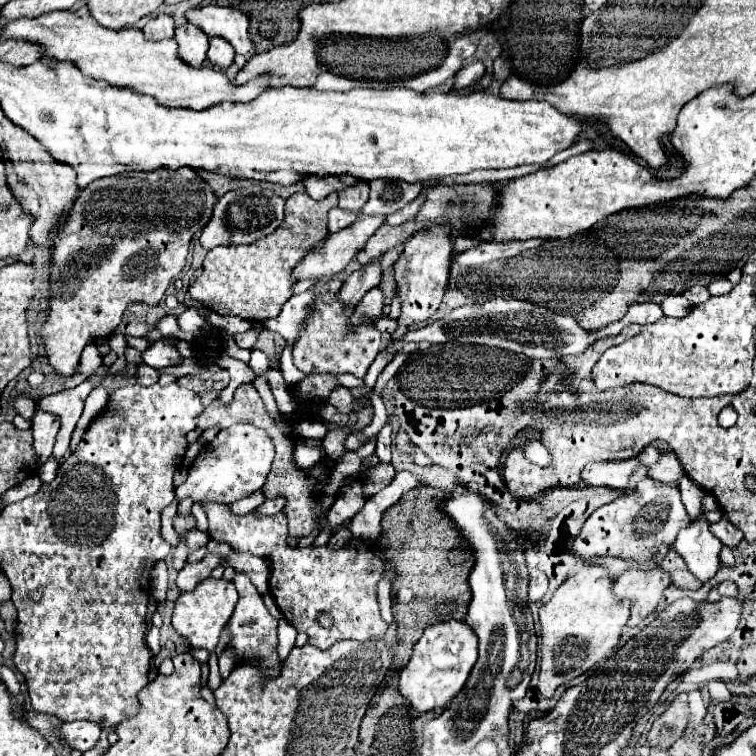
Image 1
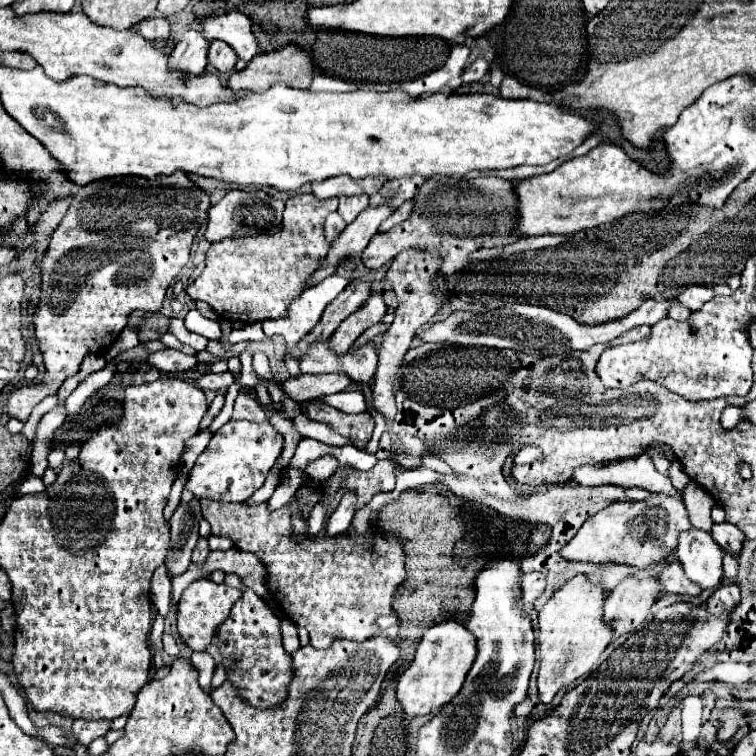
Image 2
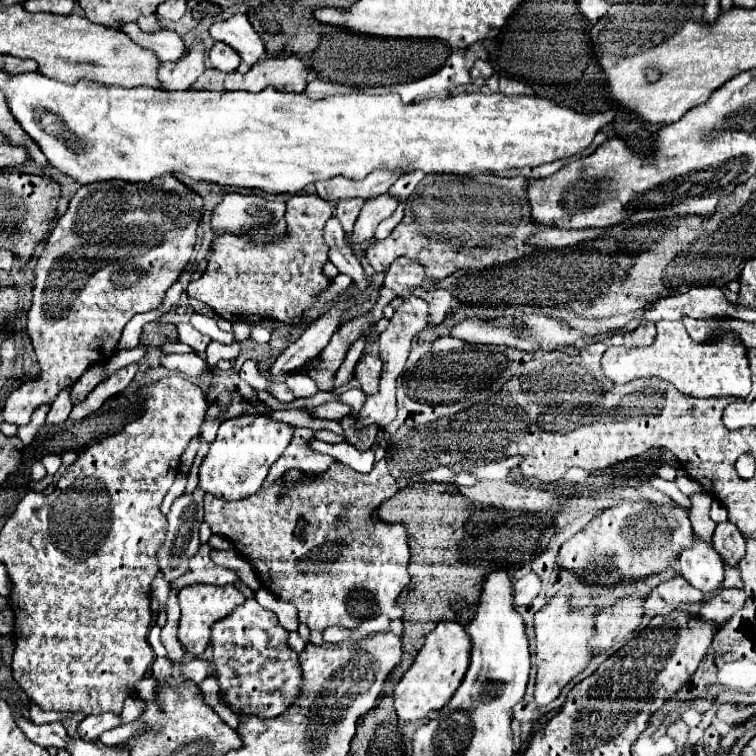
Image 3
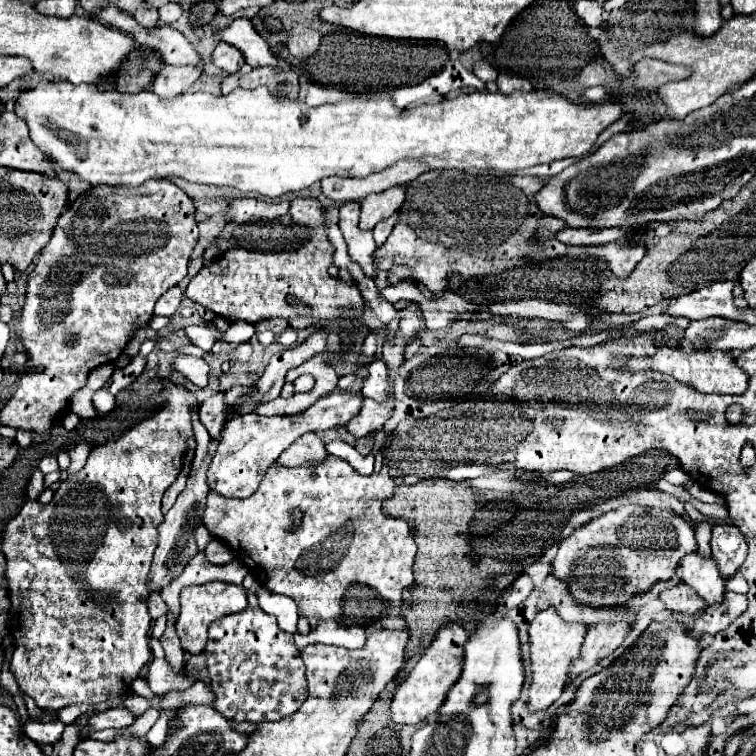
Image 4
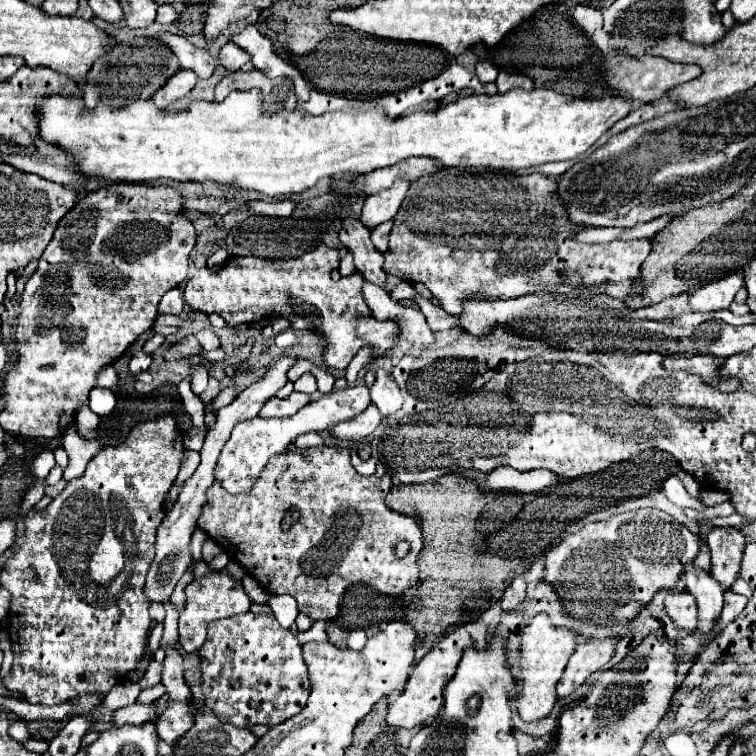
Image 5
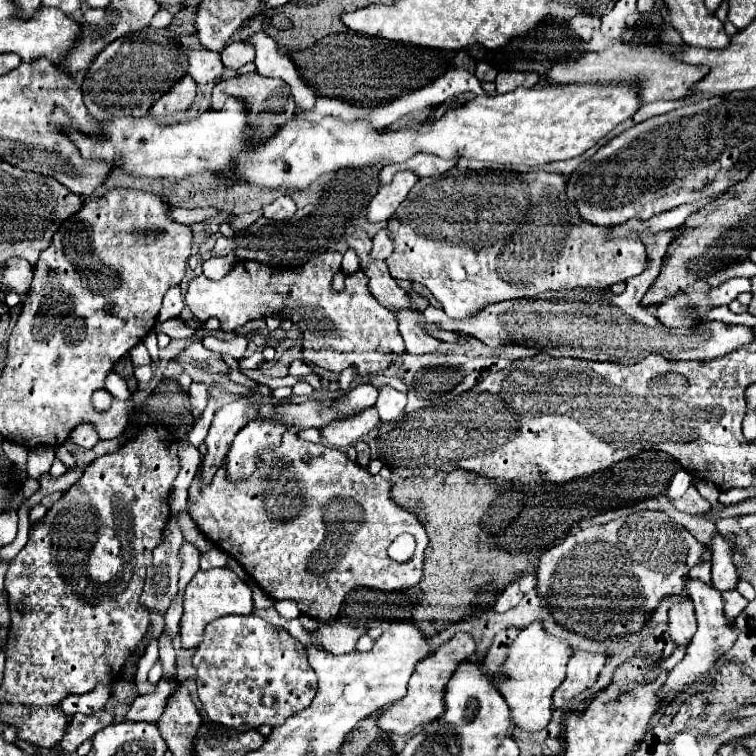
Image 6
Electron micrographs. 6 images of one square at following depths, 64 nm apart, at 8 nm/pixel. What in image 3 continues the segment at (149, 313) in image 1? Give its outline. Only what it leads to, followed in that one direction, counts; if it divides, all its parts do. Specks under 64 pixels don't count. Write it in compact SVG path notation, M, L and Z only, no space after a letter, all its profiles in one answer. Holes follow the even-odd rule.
M148 322L142 330L140 342L144 346L160 346L166 340L176 340L176 326L174 324L164 324L164 322Z

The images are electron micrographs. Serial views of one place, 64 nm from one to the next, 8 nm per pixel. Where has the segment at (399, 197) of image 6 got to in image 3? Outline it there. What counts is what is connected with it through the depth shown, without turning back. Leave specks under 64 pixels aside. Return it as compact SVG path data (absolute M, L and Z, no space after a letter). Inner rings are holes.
M382 194L382 196L376 196L376 198L370 198L364 208L360 210L360 216L354 224L354 230L352 234L346 234L346 246L354 246L354 244L364 244L368 240L374 238L374 230L376 226L386 220L388 216L394 214L398 206L398 200L392 198L390 194Z

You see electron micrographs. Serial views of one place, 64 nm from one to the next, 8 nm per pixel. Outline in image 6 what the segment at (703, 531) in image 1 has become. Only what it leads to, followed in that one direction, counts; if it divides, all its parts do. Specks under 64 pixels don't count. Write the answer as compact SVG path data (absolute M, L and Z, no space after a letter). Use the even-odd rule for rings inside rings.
M688 578L686 580L686 592L688 596L692 598L694 602L694 608L696 608L696 618L698 618L698 630L688 646L688 652L686 652L686 658L676 664L676 668L670 672L662 692L660 692L660 698L664 702L672 702L680 692L684 692L688 688L688 684L692 684L698 676L706 674L710 670L710 666L714 664L714 660L724 654L736 640L736 634L734 630L730 628L730 622L724 618L724 602L722 602L722 594L712 588L712 584L704 584L702 580L696 580L696 578Z

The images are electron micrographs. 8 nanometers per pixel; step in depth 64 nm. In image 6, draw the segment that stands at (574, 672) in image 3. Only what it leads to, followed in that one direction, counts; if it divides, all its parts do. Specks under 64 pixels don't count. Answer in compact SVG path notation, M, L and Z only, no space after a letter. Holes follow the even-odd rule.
M540 620L532 622L524 630L520 630L518 638L510 646L510 656L502 672L498 672L498 690L504 694L514 724L524 730L540 730L552 718L552 694L558 684L564 680L568 658L572 656L570 644L566 640L556 638L554 634L544 630Z

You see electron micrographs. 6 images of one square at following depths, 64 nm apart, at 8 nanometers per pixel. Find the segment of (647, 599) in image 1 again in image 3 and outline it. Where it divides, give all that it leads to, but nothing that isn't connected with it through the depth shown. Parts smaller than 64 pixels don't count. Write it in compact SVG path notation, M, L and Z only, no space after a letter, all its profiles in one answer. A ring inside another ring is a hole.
M646 594L622 596L614 606L602 610L596 618L596 636L590 646L596 654L610 650L618 642L630 638L630 634L640 626L644 616Z

